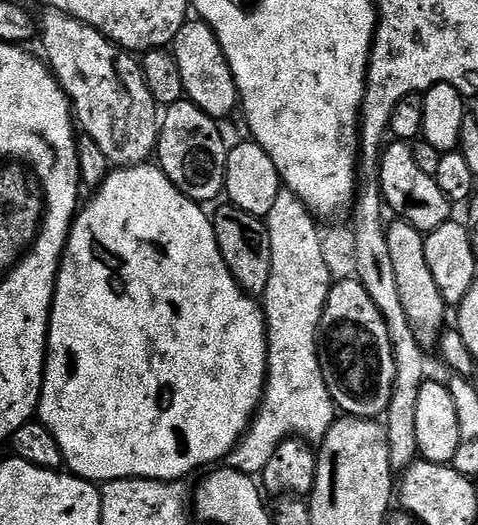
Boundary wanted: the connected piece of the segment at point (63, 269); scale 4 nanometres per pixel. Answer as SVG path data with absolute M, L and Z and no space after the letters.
M156 164L127 165L117 167L105 178L105 182L93 194L89 202L80 206L79 212L73 219L73 226L69 229L69 238L65 244L65 253L61 257L61 266L57 272L57 286L53 292L53 310L49 312L49 347L45 351L45 378L41 388L41 404L39 406L39 420L55 435L55 443L59 443L59 451L63 451L64 468L74 477L81 477L85 481L104 483L115 479L131 479L142 477L152 481L181 481L188 473L196 471L200 465L213 465L224 462L233 452L237 442L245 435L249 422L253 420L254 413L261 405L261 397L265 393L265 376L267 375L267 327L265 326L265 311L259 304L256 296L244 293L237 286L237 280L231 275L227 263L217 246L213 223L208 212L204 213L202 206L187 195L183 195L167 179L167 175Z

